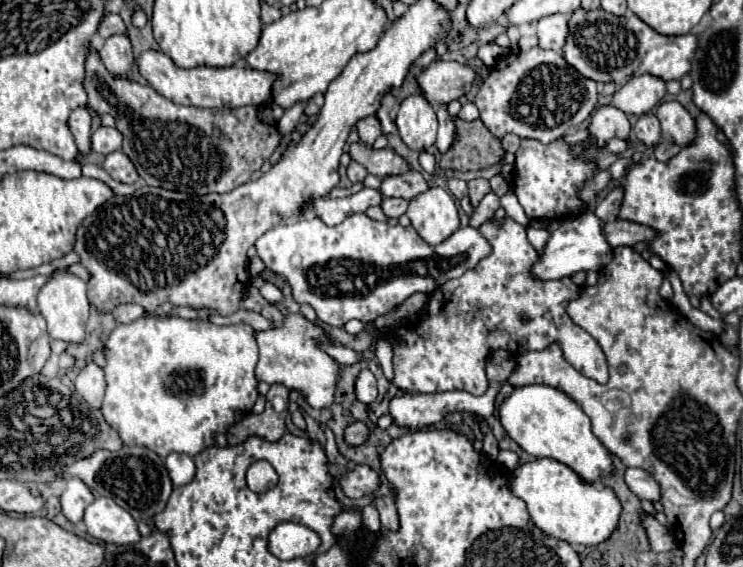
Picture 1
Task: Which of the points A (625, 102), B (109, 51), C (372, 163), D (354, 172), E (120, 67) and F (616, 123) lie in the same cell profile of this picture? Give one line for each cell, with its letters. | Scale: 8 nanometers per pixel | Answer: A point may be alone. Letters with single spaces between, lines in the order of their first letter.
A
B E
C
D
F

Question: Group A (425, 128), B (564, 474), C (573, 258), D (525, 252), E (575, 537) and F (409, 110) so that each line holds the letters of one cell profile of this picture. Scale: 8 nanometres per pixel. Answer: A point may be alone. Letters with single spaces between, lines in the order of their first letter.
A F
B E
C
D

